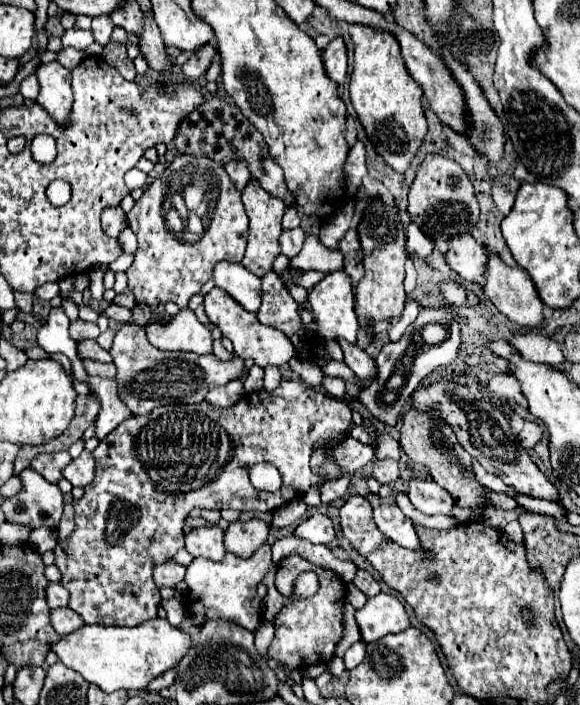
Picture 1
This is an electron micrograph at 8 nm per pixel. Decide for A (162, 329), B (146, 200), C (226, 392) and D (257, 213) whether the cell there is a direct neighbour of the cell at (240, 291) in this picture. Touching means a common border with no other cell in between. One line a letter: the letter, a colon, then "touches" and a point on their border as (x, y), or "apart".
A: apart
B: touches (223, 260)
C: apart
D: touches (250, 271)

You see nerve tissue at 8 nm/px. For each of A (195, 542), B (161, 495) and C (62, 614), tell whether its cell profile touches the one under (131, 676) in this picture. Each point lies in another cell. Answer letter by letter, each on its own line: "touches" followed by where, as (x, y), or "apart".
A: apart
B: touches (120, 625)
C: touches (73, 630)

